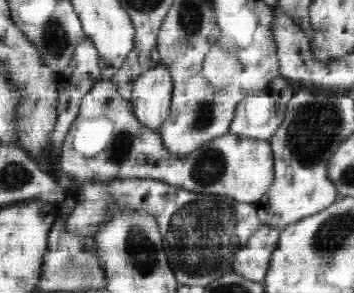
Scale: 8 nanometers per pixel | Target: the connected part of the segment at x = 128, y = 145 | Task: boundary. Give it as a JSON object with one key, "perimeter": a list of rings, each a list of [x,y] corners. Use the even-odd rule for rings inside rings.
{"perimeter":[[[100,78],[91,91],[82,99],[79,116],[61,145],[59,167],[75,185],[81,185],[85,181],[113,181],[113,179],[153,179],[164,181],[169,185],[203,194],[223,194],[241,203],[255,203],[259,201],[269,186],[273,183],[275,168],[273,161],[273,150],[271,142],[264,139],[253,139],[237,136],[227,132],[221,137],[207,141],[196,149],[185,155],[185,157],[174,157],[163,145],[161,136],[157,130],[142,125],[133,111],[133,104],[117,91],[113,82],[109,79]]]}

